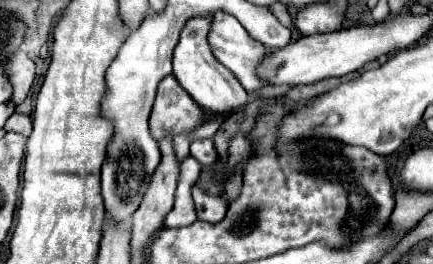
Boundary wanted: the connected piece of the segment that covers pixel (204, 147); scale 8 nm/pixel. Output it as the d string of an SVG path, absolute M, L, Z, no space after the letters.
M211 138L193 140L191 142L191 156L195 160L199 160L203 166L211 166L213 162L217 162L217 152L213 148L213 140Z

